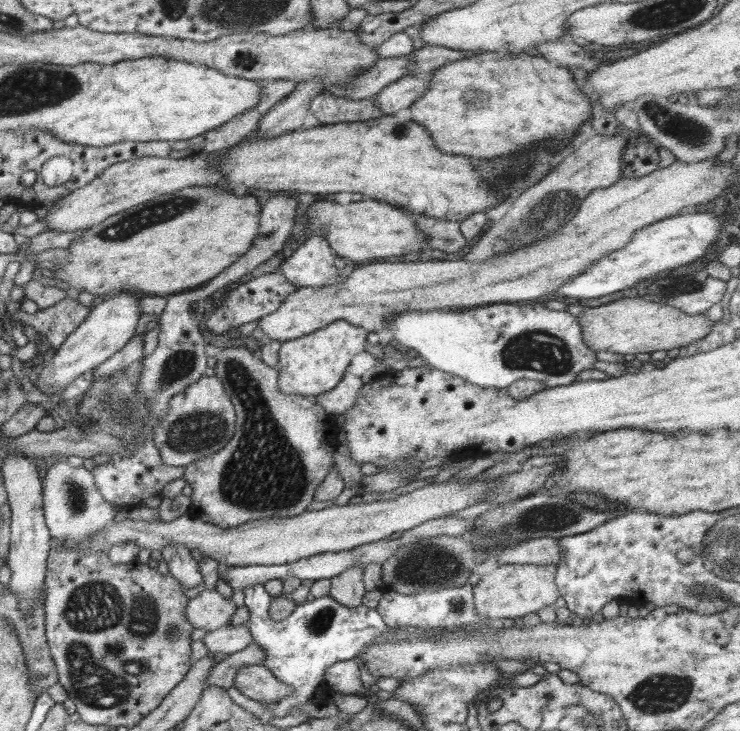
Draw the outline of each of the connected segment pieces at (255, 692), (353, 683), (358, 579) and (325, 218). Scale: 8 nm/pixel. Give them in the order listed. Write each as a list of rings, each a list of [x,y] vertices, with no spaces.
[[[248,665],[242,667],[234,678],[233,687],[244,696],[258,700],[263,704],[277,702],[282,697],[291,696],[292,688],[280,682],[268,668],[263,665]]]
[[[354,659],[335,662],[324,672],[324,682],[333,692],[363,694],[365,689],[360,679],[360,668]]]
[[[354,566],[344,570],[342,574],[330,579],[332,589],[330,597],[334,598],[338,604],[354,610],[356,606],[362,606],[363,596],[366,592],[363,584],[363,568]]]
[[[316,200],[310,207],[305,216],[310,216],[310,235],[316,231],[320,231],[329,242],[334,253],[344,259],[349,258],[350,262],[364,262],[364,260],[387,260],[390,258],[406,259],[408,254],[416,254],[416,252],[429,252],[428,238],[417,227],[417,222],[414,216],[409,212],[403,210],[396,205],[380,202],[378,200],[364,200],[359,202],[352,202],[348,205],[338,204],[336,202],[329,202],[328,200]]]

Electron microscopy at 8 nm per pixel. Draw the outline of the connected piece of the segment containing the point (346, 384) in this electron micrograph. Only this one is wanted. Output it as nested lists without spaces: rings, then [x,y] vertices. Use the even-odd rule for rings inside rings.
[[[346,372],[332,390],[306,397],[319,404],[327,413],[334,413],[338,416],[354,406],[363,384],[364,381],[359,376]]]

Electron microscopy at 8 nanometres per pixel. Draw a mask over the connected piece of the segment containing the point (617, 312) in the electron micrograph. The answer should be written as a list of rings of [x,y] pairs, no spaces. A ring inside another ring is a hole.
[[[622,298],[616,302],[588,304],[584,306],[584,315],[578,320],[582,326],[582,342],[591,351],[605,350],[623,355],[668,351],[694,344],[710,333],[714,323],[703,313],[690,316],[679,311],[678,307],[644,298]]]

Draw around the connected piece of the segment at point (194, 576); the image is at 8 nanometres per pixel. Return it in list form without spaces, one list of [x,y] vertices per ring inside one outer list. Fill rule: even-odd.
[[[168,546],[161,551],[163,559],[168,565],[169,574],[180,582],[185,589],[192,589],[200,586],[203,576],[200,574],[199,562],[192,558],[190,551],[184,546]]]

